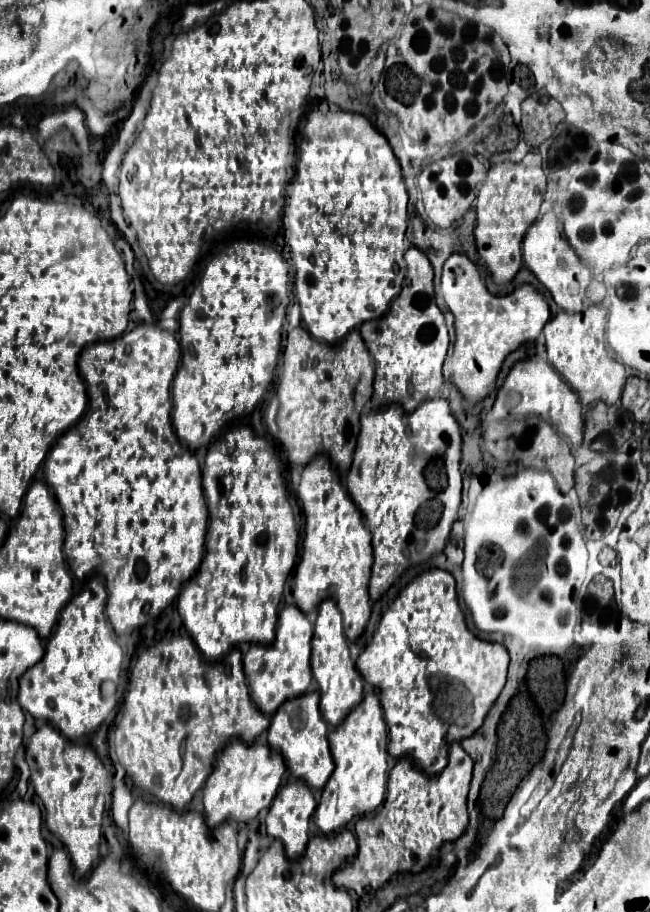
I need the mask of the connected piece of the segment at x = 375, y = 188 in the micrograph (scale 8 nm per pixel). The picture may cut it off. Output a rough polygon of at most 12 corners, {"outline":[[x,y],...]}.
{"outline":[[310,109],[284,211],[308,333],[402,289],[408,193],[360,113]]}

